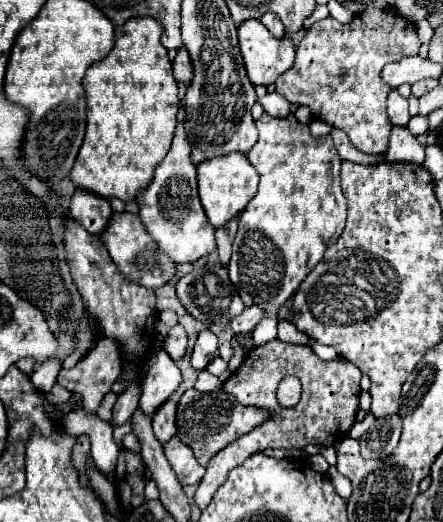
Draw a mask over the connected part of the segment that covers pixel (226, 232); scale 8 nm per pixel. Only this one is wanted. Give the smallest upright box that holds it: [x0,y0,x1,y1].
[216,218,238,268]

